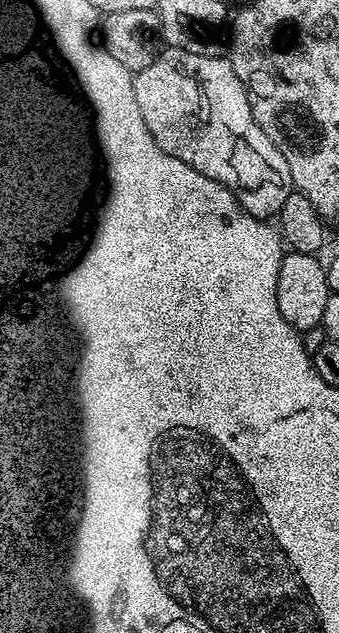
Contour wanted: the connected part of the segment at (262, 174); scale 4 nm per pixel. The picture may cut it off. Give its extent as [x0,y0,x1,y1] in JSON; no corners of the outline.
[132,47,294,221]

